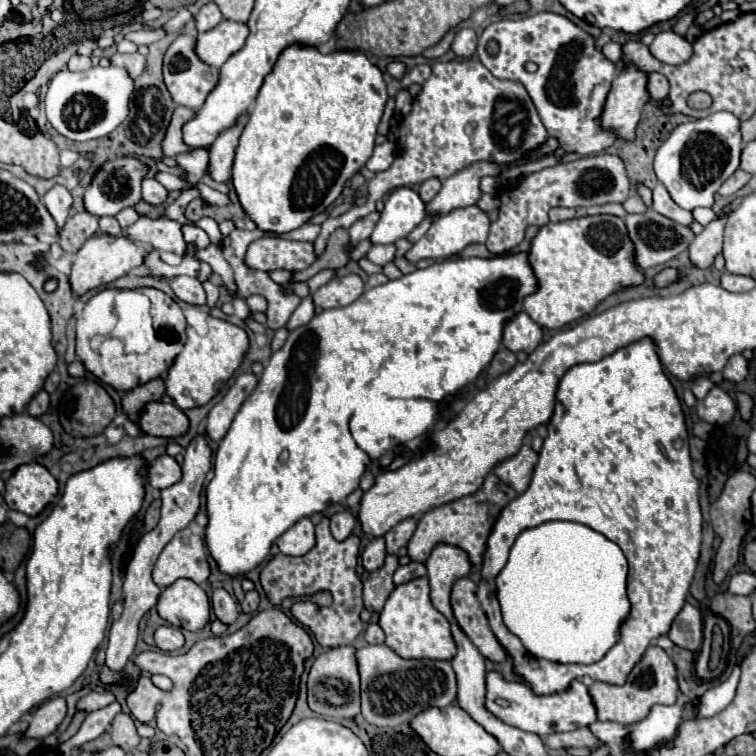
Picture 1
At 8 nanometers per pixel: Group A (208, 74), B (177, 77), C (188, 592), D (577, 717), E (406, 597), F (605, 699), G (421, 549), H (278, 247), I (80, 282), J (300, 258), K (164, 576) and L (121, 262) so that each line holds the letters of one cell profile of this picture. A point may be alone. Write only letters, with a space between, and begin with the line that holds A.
A B
C
D
E
F
G
H J
I L
K

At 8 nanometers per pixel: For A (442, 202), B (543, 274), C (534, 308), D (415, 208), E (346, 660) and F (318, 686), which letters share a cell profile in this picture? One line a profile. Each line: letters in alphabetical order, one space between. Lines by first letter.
A
B C
D
E F

